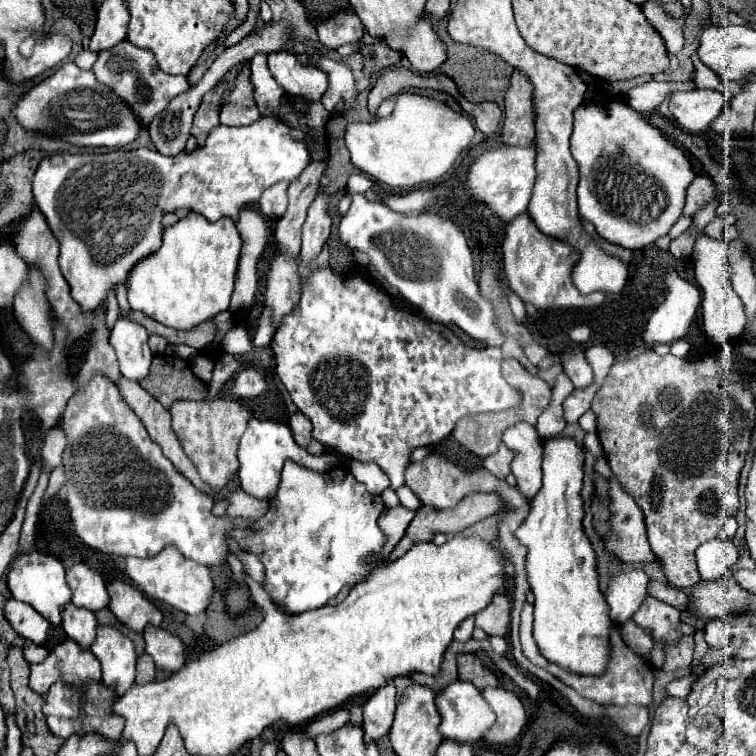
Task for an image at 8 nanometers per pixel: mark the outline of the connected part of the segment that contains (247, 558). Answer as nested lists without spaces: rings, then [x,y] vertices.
[[[244,555],[244,557],[240,557],[240,561],[244,561],[244,567],[248,569],[248,573],[252,575],[254,581],[264,583],[264,567],[256,555]]]

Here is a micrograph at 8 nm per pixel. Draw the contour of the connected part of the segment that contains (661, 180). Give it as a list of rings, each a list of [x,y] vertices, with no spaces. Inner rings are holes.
[[[612,101],[608,105],[582,103],[574,111],[574,131],[570,137],[570,151],[578,163],[578,209],[580,215],[590,221],[598,235],[608,243],[620,245],[624,249],[642,249],[652,245],[658,237],[666,235],[674,221],[682,215],[684,191],[694,177],[694,171],[684,157],[684,153],[674,147],[664,135],[644,121],[644,115],[632,109],[628,103]]]

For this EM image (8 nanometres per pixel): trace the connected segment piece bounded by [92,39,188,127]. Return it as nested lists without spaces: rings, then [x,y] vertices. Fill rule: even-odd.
[[[128,39],[120,41],[112,49],[100,51],[92,71],[100,83],[106,83],[114,93],[118,93],[122,99],[126,99],[132,105],[144,127],[148,127],[154,115],[158,115],[178,93],[184,93],[188,89],[188,77],[164,73],[158,67],[154,53],[150,49],[140,49]]]

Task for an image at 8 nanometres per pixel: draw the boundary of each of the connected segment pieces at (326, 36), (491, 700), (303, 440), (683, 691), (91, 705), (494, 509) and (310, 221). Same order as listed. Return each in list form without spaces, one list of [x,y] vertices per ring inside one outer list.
[[[338,11],[328,21],[318,23],[318,39],[328,49],[338,49],[344,43],[356,43],[362,35],[364,27],[352,11]]]
[[[486,687],[482,691],[482,697],[496,713],[496,723],[490,727],[484,735],[484,741],[494,745],[504,745],[512,739],[516,739],[526,725],[526,713],[520,703],[520,699],[502,687]]]
[[[296,411],[296,413],[288,419],[288,427],[290,427],[292,435],[294,435],[294,441],[296,441],[300,447],[304,447],[308,453],[320,455],[320,453],[326,451],[326,449],[322,447],[322,443],[318,443],[318,441],[312,439],[312,435],[310,435],[312,423],[310,423],[310,419],[306,419],[306,415],[302,415],[302,411]]]
[[[690,673],[690,675],[686,675],[686,677],[682,677],[682,679],[678,679],[678,681],[672,681],[670,685],[668,685],[668,695],[670,697],[686,697],[690,691],[692,691],[692,685],[694,685],[694,681],[696,681],[698,677],[694,675],[694,673]]]
[[[56,681],[44,697],[44,717],[46,717],[50,733],[60,739],[68,739],[74,733],[80,737],[86,733],[98,733],[112,741],[120,739],[122,729],[124,729],[124,719],[112,713],[114,699],[110,699],[110,695],[112,693],[102,683],[92,683],[86,691],[84,689],[76,691],[64,681]]]
[[[474,493],[474,495],[466,495],[466,497],[464,497],[456,507],[452,507],[452,509],[436,509],[436,507],[426,507],[426,505],[422,505],[422,507],[416,511],[416,517],[414,517],[414,521],[410,523],[406,535],[402,537],[402,541],[400,541],[398,547],[392,551],[390,557],[392,557],[392,561],[396,561],[396,559],[400,559],[412,545],[432,541],[436,533],[444,533],[444,535],[448,535],[448,533],[460,533],[460,531],[464,531],[466,527],[474,525],[476,521],[482,521],[482,519],[486,519],[486,517],[490,517],[490,515],[496,515],[496,513],[502,511],[502,509],[504,509],[504,507],[502,507],[502,499],[500,499],[500,495],[496,495],[496,493]]]
[[[320,193],[316,195],[316,199],[308,209],[308,217],[302,225],[302,251],[300,251],[300,259],[304,263],[312,263],[318,257],[326,239],[330,237],[332,219],[328,215],[328,201],[330,195]]]

